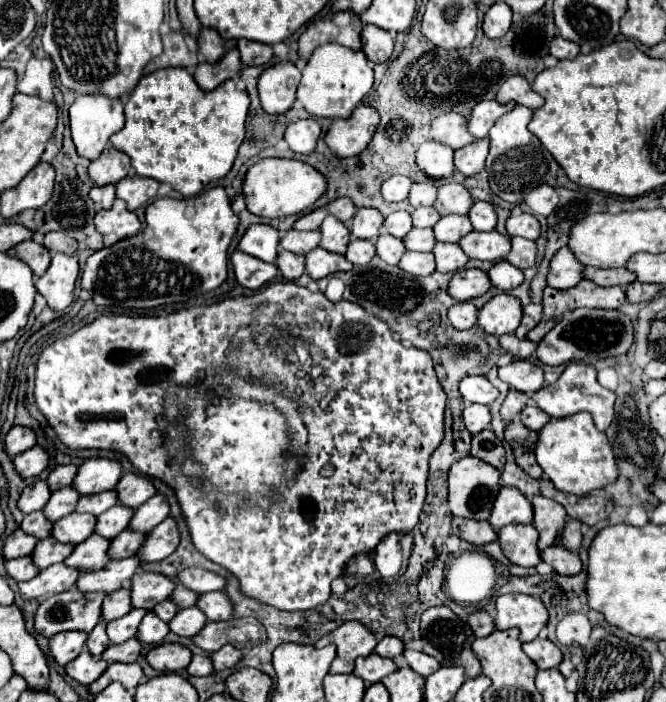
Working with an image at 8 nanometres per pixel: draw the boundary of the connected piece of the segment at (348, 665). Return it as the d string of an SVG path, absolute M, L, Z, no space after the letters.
M344 622L334 632L322 636L314 646L324 648L328 644L334 644L338 648L336 658L330 666L330 672L332 674L350 674L354 670L354 660L358 656L372 654L372 650L376 646L376 638L360 622Z

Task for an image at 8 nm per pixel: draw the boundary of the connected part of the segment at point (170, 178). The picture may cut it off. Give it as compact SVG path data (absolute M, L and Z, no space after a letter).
M162 68L146 74L136 90L126 100L126 124L120 132L110 136L110 144L126 152L132 160L132 168L138 176L154 178L158 182L168 182L184 198L198 196L206 184L226 176L234 164L240 144L246 138L246 116L250 108L250 98L246 90L238 90L234 80L226 80L220 88L204 92L186 68Z

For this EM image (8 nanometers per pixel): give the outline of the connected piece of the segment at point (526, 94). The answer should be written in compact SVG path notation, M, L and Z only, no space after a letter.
M510 76L498 90L498 96L496 100L500 104L508 104L508 102L516 102L520 106L526 106L526 108L540 108L544 104L544 98L538 96L532 86L526 82L526 78L522 76Z

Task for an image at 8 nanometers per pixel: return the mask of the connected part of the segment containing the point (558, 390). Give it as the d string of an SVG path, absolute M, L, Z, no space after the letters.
M570 362L566 366L566 370L562 372L562 376L554 384L548 384L548 386L540 388L538 392L534 392L532 400L538 404L538 408L542 408L552 418L564 418L564 416L572 416L576 412L586 410L592 414L596 428L606 430L614 418L616 396L614 396L614 392L610 392L598 384L594 366L584 364L584 362Z

